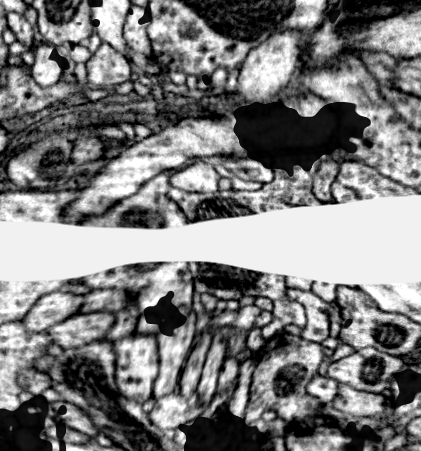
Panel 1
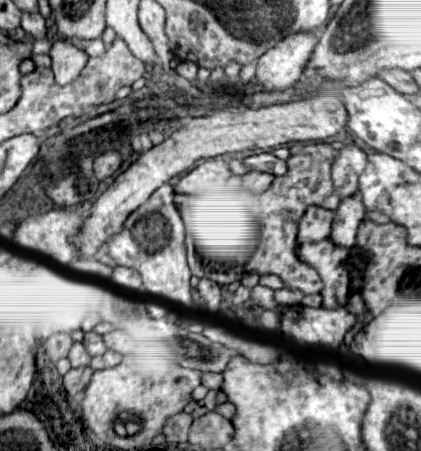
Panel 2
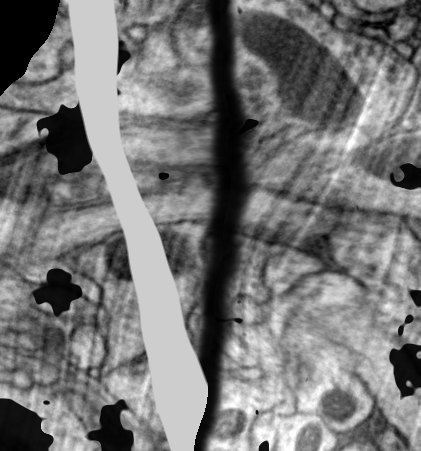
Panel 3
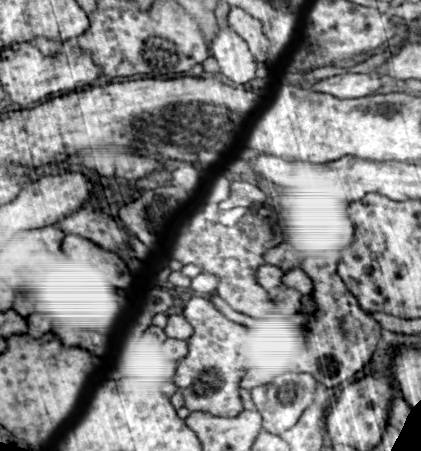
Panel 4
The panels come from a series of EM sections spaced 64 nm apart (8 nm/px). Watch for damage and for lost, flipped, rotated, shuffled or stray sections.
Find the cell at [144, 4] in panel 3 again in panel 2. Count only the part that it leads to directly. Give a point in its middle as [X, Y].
[34, 24]

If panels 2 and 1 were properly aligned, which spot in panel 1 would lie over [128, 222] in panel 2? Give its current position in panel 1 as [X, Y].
[114, 209]

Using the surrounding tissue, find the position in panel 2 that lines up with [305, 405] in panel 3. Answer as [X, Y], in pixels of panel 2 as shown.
[380, 307]

